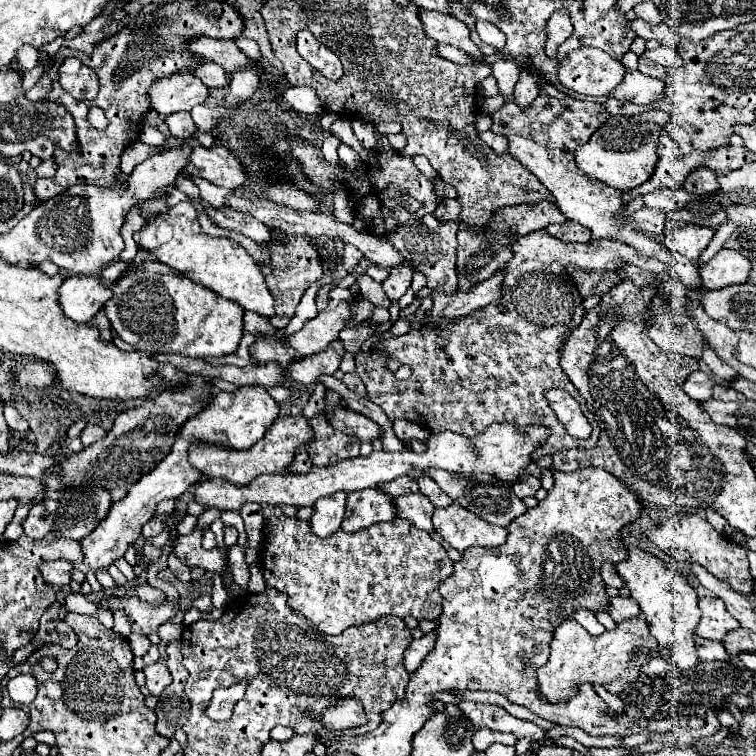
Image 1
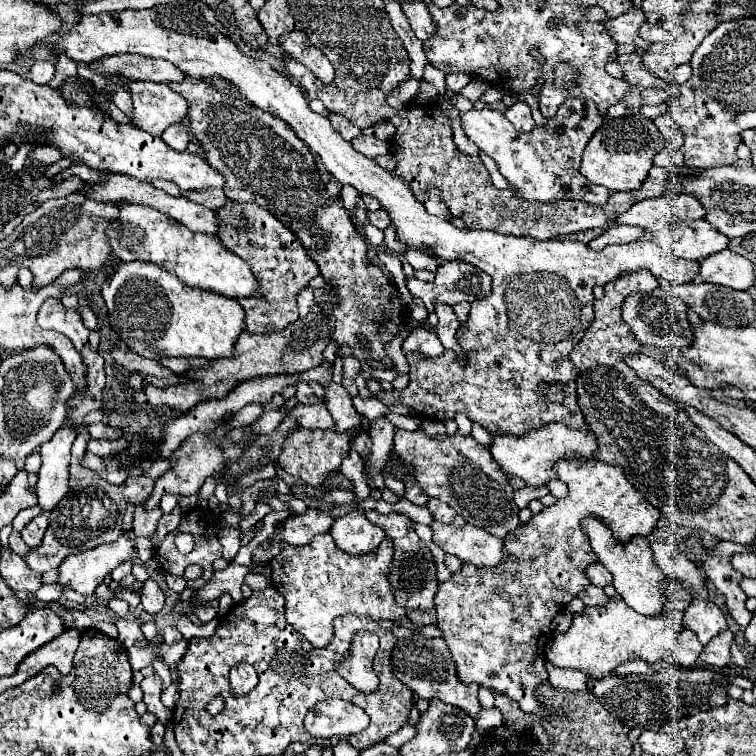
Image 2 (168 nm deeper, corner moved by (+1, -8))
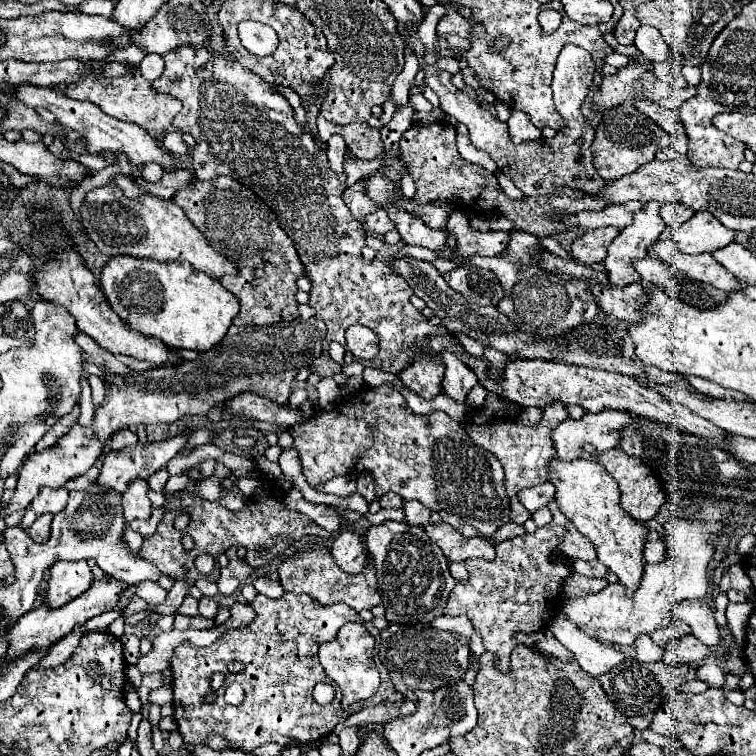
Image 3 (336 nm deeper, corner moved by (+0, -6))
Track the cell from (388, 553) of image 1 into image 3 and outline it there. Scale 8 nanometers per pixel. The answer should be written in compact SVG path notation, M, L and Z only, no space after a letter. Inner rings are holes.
M319 546L311 548L311 552L303 552L303 554L295 556L293 560L283 562L277 568L277 574L281 578L281 586L285 588L285 592L305 592L305 594L311 594L321 604L343 602L343 604L351 606L357 612L369 610L377 604L381 604L381 598L377 594L377 578L375 578L373 566L365 568L361 574L349 576L341 568L337 568L337 564L331 558L329 550L319 548Z

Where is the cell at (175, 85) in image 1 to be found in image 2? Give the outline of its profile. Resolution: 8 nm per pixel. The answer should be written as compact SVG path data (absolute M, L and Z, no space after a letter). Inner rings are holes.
M130 82L134 100L134 120L140 130L160 136L168 126L182 122L188 114L188 100L176 94L168 84Z

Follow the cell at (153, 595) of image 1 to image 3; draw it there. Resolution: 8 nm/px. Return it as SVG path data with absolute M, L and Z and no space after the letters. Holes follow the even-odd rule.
M141 582L141 584L135 584L135 594L139 596L139 598L143 598L149 606L157 606L157 604L163 604L165 602L165 596L167 596L167 592L159 586L159 584L155 584L155 582Z

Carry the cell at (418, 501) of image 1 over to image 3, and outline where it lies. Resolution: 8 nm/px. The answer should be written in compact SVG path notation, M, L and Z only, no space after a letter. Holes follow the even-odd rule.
M389 520L379 526L371 526L365 538L379 582L377 592L381 592L385 618L391 624L429 624L445 614L445 604L455 580L449 574L447 558L441 548L429 540L423 526L409 526L405 522Z

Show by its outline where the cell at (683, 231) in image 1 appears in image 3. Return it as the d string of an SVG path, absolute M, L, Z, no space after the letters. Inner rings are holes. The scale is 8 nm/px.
M695 212L691 220L671 228L667 234L669 238L677 240L679 250L685 254L715 252L731 244L735 236L733 230L725 228L715 216L709 216L709 212Z

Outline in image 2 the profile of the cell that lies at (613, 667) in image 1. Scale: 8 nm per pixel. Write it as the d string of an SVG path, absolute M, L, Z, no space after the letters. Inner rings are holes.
M670 580L666 590L666 610L662 616L646 618L626 606L624 600L610 600L606 608L586 608L582 614L574 614L572 626L566 632L558 632L546 648L546 660L556 668L574 668L588 678L610 676L620 664L628 660L646 660L652 664L670 654L670 638L678 638L682 632L682 616L692 598L692 592L676 580Z

